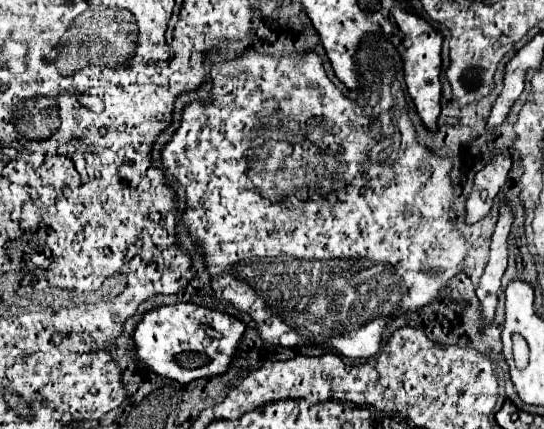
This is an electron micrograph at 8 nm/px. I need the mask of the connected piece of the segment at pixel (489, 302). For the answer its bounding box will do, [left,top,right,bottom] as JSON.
[475,206,513,324]

